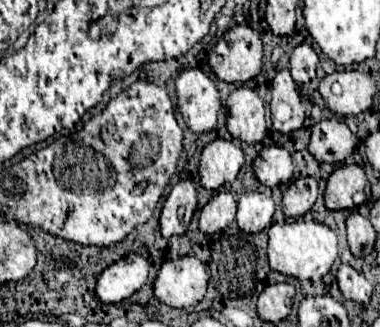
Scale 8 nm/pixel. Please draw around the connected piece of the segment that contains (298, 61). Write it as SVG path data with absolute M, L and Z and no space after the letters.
M299 44L293 54L291 54L291 76L297 84L305 84L311 82L315 78L315 70L317 70L317 54L309 44Z

